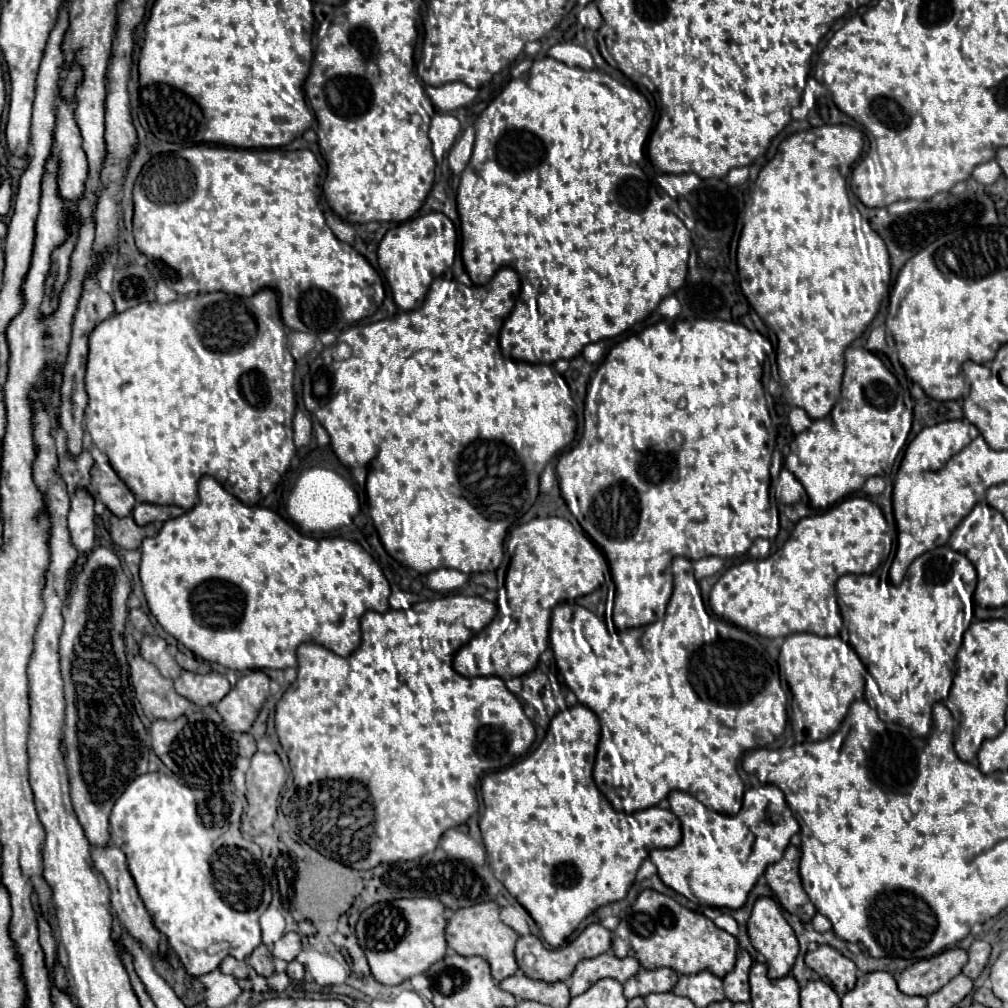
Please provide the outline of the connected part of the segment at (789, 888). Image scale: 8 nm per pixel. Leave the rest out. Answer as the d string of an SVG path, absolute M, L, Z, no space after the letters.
M789 846L783 858L765 870L765 878L769 888L775 892L779 904L789 914L797 914L801 922L811 922L817 910L803 890L799 876L799 860L801 860L799 848Z

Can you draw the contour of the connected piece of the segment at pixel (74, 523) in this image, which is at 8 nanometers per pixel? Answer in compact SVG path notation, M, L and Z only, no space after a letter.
M77 488L71 496L71 510L67 514L71 544L79 556L89 556L93 550L93 532L95 532L95 498L85 488Z

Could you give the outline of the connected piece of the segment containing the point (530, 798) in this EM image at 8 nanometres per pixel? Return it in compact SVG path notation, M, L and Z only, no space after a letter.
M575 704L563 712L559 712L551 724L549 724L549 732L545 736L545 740L541 742L541 746L527 758L523 758L521 762L517 762L515 766L507 768L507 770L499 770L499 772L491 772L483 778L481 782L481 794L483 802L485 802L485 812L479 820L479 828L481 828L481 834L483 834L483 842L485 842L485 848L487 852L487 862L495 874L497 880L503 882L503 886L509 890L511 896L517 898L517 902L531 914L531 918L535 920L535 924L539 926L545 942L549 946L561 946L575 930L577 926L597 908L605 906L605 904L611 904L611 902L617 902L617 900L623 900L635 880L635 874L641 866L641 862L649 856L649 846L659 846L659 848L673 848L679 844L681 840L681 822L677 820L677 816L671 812L671 810L663 810L659 806L653 806L653 808L647 808L643 812L635 812L635 814L625 814L625 812L617 812L609 800L599 794L595 782L593 782L593 762L595 762L595 752L597 752L597 742L601 738L601 728L599 728L599 720L597 716L583 704Z

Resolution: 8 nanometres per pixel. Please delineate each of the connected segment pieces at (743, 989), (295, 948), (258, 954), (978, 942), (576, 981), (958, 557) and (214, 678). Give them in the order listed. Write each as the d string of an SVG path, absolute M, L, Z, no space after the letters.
M743 950L737 958L733 972L723 978L727 1000L731 1000L731 1002L749 1002L751 1000L751 996L749 996L749 968L751 968L751 964L753 964L753 960Z
M287 932L281 940L275 942L275 948L273 948L273 956L275 958L281 958L285 962L291 962L295 960L295 956L301 952L301 936L297 932Z
M261 944L257 950L253 950L253 954L247 958L249 960L249 964L257 970L257 974L261 974L261 976L271 976L273 974L273 964L271 964L271 954L269 954L269 950Z
M975 938L969 948L969 960L963 966L963 974L969 976L971 980L975 980L983 972L983 968L987 966L989 954L991 954L991 944L981 938Z
M609 952L589 958L589 960L581 960L569 982L571 996L583 994L591 984L595 984L601 978L615 978L623 984L631 976L635 976L639 968L641 968L639 960L635 960L631 956L617 958L615 954L609 954Z
M892 544L885 563L870 574L841 576L837 580L837 602L844 625L849 630L849 644L855 648L867 668L864 675L864 698L867 703L877 710L883 722L899 722L915 736L927 736L931 732L931 708L935 702L941 702L949 695L955 656L962 644L965 630L974 619L973 593L977 574L963 554L955 552L953 558L951 548L941 546L915 558L907 570L905 580L896 586L889 582L889 569L896 550L897 544Z
M183 672L175 680L177 694L185 696L197 706L207 706L219 702L229 692L229 682L223 674L195 674Z

